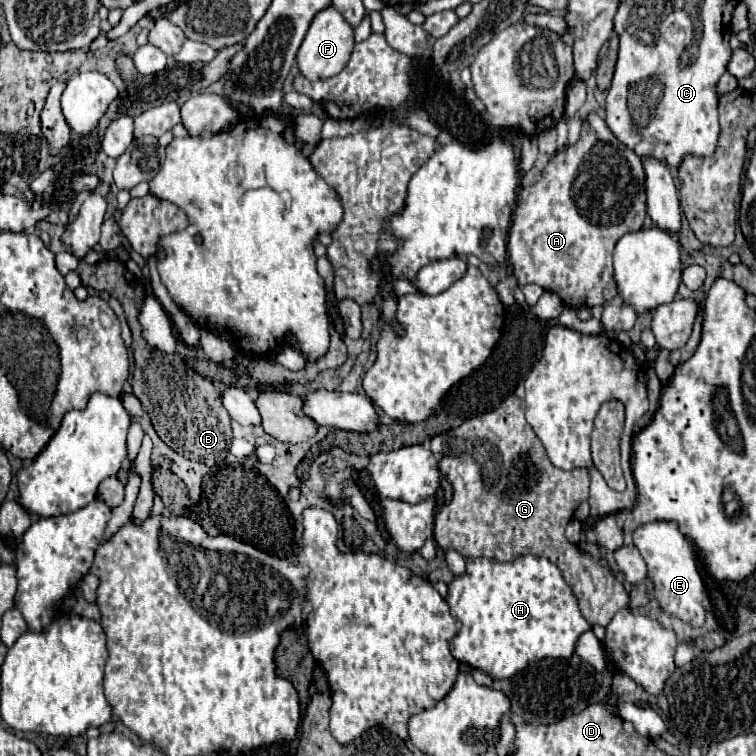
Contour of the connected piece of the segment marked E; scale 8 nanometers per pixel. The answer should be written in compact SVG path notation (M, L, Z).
M652 521L640 525L632 533L634 545L648 565L648 581L654 585L654 595L660 601L662 609L670 615L680 617L692 627L700 627L704 623L704 583L696 567L696 557L690 541L680 533L676 521Z

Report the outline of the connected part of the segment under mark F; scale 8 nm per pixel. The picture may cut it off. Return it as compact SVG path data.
M330 5L330 7L322 9L312 19L310 29L308 29L308 33L306 33L306 37L304 37L304 41L298 49L298 55L296 55L298 69L306 79L312 79L312 81L332 77L346 67L352 49L354 49L354 29L352 29L352 25L342 17L342 13L338 9L334 9Z

